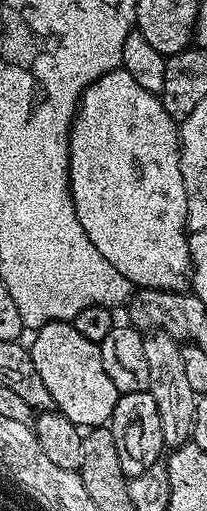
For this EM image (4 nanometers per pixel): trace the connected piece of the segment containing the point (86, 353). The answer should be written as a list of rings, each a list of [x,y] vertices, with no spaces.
[[[68,321],[48,323],[33,337],[34,342],[28,345],[32,363],[36,363],[36,371],[40,371],[40,379],[44,379],[48,395],[52,395],[54,409],[79,427],[105,426],[116,411],[120,394],[116,383],[108,379],[108,371],[104,371],[101,344],[84,339]]]

